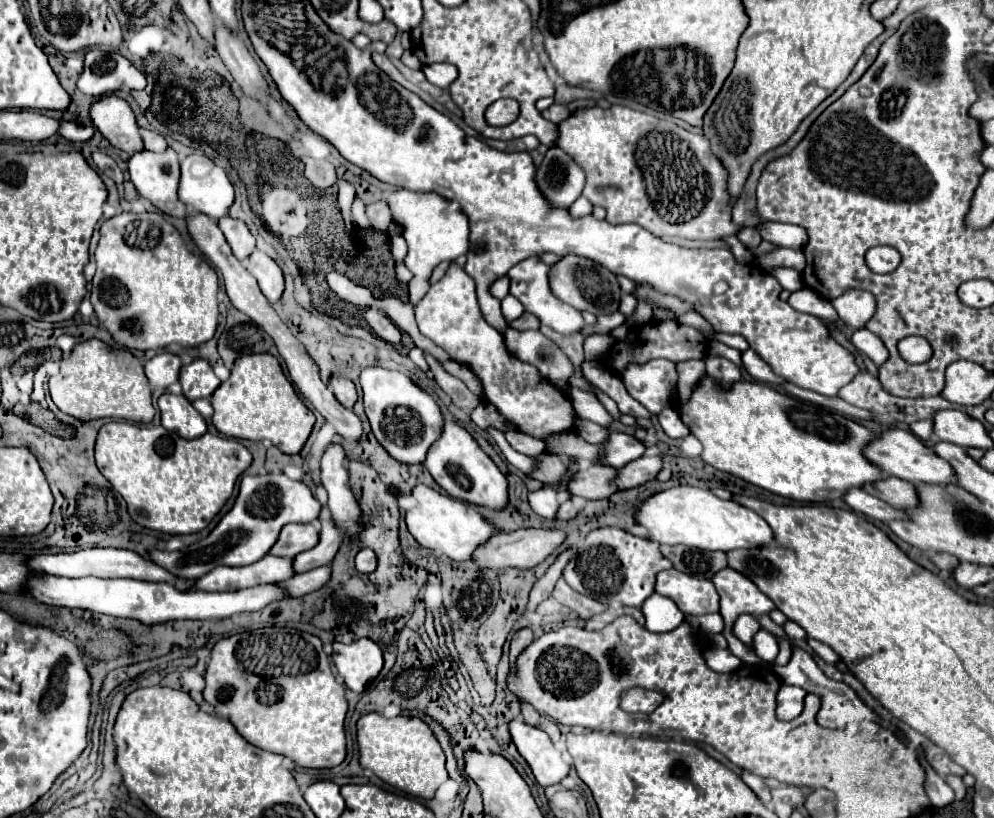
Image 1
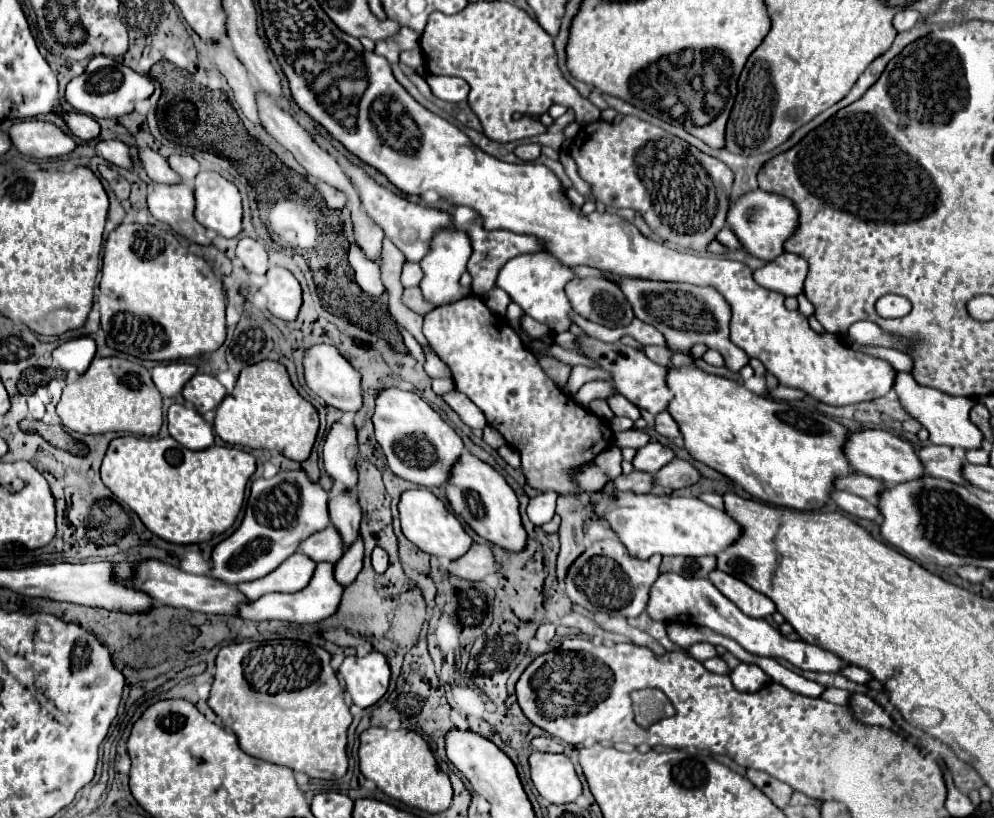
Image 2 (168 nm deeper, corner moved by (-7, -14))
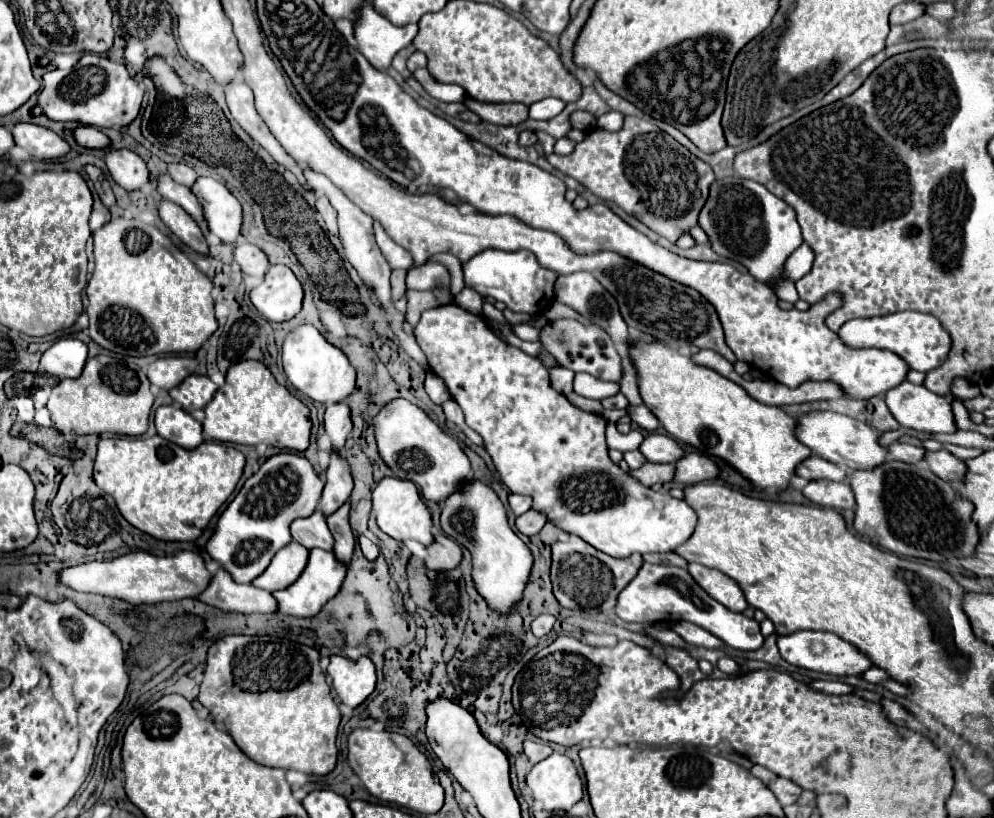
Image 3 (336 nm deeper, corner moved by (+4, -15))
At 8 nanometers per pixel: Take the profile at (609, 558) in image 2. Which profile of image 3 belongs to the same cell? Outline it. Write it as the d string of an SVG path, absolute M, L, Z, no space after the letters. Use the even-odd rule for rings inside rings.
M569 536L567 540L559 540L551 546L553 550L553 566L551 566L551 582L553 582L553 594L559 600L563 608L569 610L589 610L597 608L599 612L609 612L617 606L617 596L621 588L625 588L643 566L641 554L633 554L629 558L613 558L579 536Z

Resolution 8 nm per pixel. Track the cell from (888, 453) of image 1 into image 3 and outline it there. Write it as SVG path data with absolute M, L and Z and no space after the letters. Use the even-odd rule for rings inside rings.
M809 412L799 418L797 436L813 452L813 456L821 456L833 464L839 464L841 468L873 470L887 462L887 448L879 444L879 434L865 422L849 416L833 412Z

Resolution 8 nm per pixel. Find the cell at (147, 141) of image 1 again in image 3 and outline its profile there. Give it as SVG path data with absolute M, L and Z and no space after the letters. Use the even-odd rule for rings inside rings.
M183 162L169 164L169 166L167 166L167 172L169 172L169 176L171 176L175 182L179 182L179 184L185 184L185 186L191 186L191 184L193 184L193 180L197 178L195 170L193 170L191 166L183 164Z

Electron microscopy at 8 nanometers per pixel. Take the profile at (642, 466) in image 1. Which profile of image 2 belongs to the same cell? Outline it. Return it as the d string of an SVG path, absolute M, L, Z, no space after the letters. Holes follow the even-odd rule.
M674 459L656 473L658 487L682 489L682 487L690 487L698 481L700 481L700 471L690 461L684 461L684 459Z

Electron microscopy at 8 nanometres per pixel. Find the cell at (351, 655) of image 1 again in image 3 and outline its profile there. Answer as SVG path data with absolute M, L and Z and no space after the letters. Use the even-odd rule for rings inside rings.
M331 656L327 674L333 678L341 702L351 708L365 702L375 690L375 666L367 656L361 656L359 660Z

